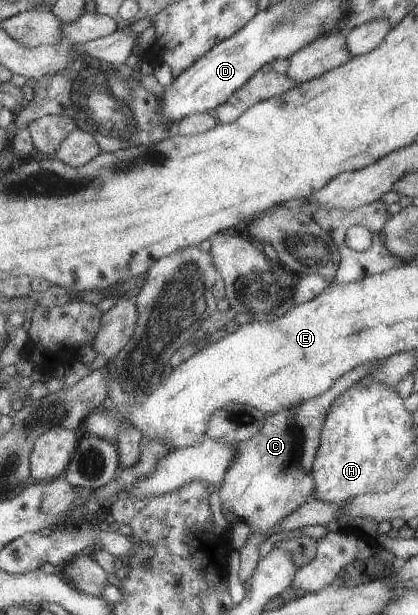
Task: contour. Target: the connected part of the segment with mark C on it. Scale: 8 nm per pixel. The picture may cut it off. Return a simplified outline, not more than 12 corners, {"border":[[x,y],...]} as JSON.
{"border":[[294,408],[264,415],[218,488],[249,526],[246,585],[258,546],[314,492],[300,466]]}

